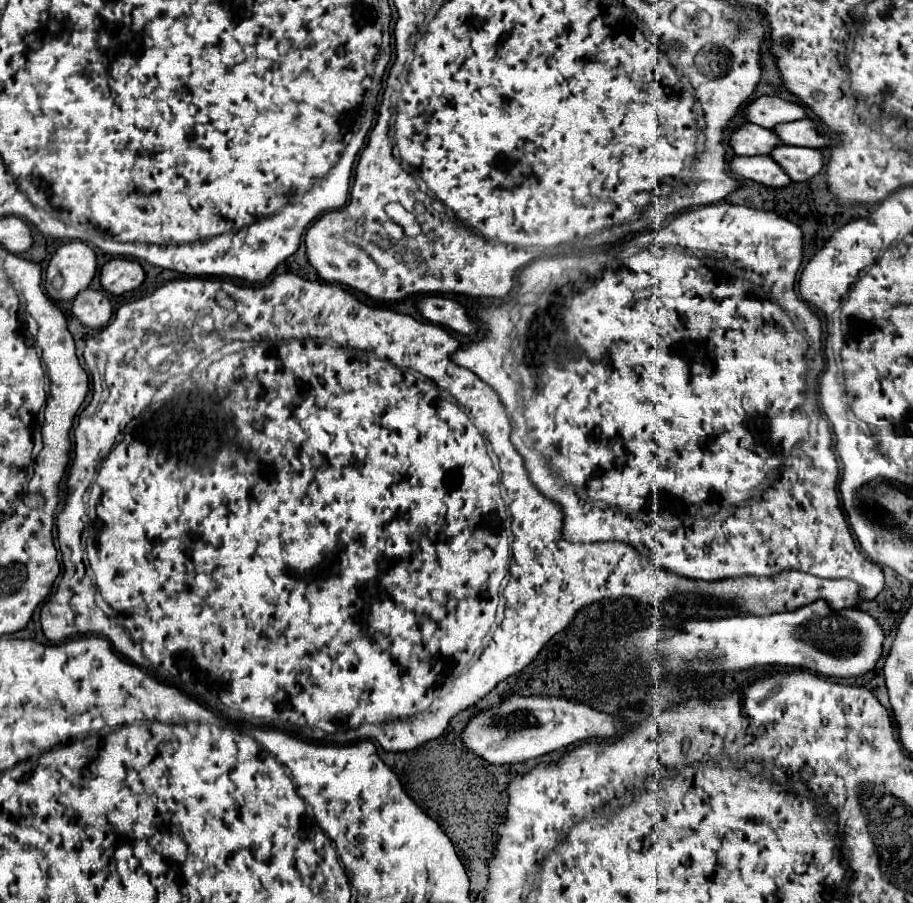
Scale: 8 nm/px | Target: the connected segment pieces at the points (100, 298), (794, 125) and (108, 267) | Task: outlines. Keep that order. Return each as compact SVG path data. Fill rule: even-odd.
M83 290L73 302L73 314L87 328L103 328L111 320L113 308L109 298L97 290Z
M809 118L779 124L773 128L773 132L781 140L781 144L787 144L787 146L801 144L805 148L823 148L825 144L829 144L829 138L819 132L819 124Z
M113 258L107 264L103 264L99 278L101 278L101 286L107 292L121 296L129 290L135 290L143 282L145 272L139 266L139 262L135 262L135 260Z

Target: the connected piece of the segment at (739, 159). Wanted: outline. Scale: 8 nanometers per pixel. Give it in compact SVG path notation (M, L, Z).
M735 156L731 160L731 172L743 180L753 180L771 188L787 186L791 182L783 168L769 156Z

